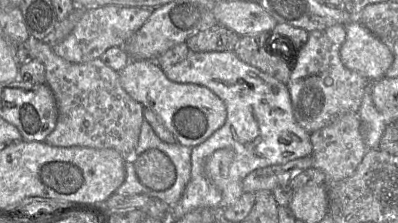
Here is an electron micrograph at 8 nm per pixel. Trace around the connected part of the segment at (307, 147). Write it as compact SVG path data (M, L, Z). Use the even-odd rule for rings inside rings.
M189 50L187 57L183 61L163 71L172 82L193 83L207 87L224 102L227 110L227 118L224 125L204 142L194 147L193 150L201 150L201 152L206 152L204 155L207 155L212 150L232 149L235 155L229 169L231 180L242 181L256 169L285 164L298 158L311 156L312 143L310 134L298 124L294 117L287 86L274 77L241 61L234 51L192 52Z

